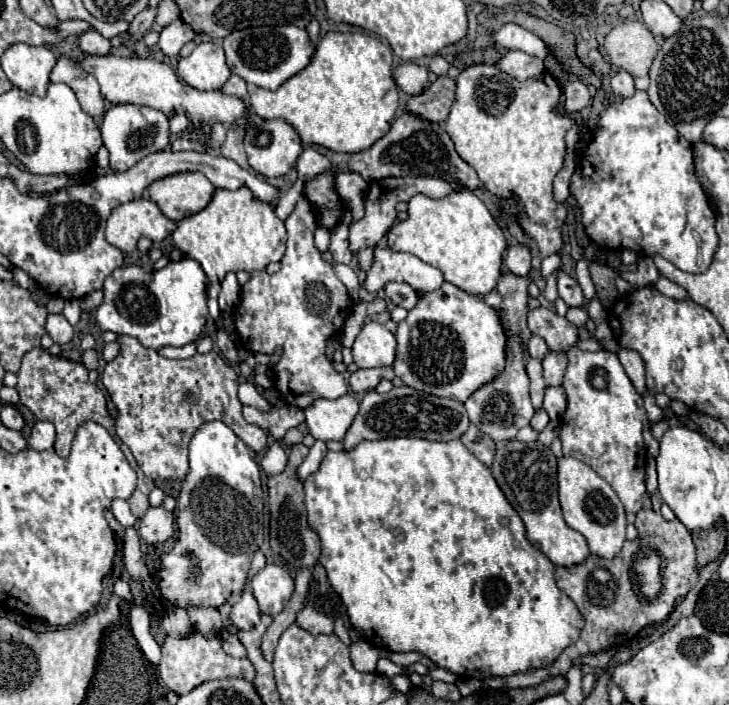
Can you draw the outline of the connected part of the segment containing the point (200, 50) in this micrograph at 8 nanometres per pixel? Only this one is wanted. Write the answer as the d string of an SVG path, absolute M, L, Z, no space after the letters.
M198 44L190 56L180 58L178 76L196 90L220 90L230 78L222 44Z

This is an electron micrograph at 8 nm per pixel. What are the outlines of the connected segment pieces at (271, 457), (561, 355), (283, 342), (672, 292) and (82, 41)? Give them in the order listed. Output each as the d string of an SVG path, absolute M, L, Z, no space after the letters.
M274 442L261 459L260 467L266 474L280 474L286 468L288 456L278 442Z
M548 352L546 358L542 360L542 368L544 368L546 388L560 386L566 368L566 352Z
M304 198L298 200L294 212L288 216L286 230L288 230L288 242L286 242L286 254L280 262L282 268L276 274L268 274L264 270L250 272L250 280L242 286L240 308L236 308L236 330L240 334L244 348L250 352L272 354L276 348L284 350L280 360L278 360L278 366L274 366L276 388L282 392L282 396L288 400L288 404L298 406L298 408L306 408L316 398L336 400L336 398L348 394L348 384L346 384L344 376L332 368L324 350L326 350L328 338L342 332L344 320L348 318L352 304L350 304L346 286L334 274L332 264L326 262L314 246L316 220L314 220L314 214Z
M660 276L660 278L658 278L658 282L656 282L656 288L658 288L660 292L664 292L666 296L676 296L676 298L686 298L686 290L684 290L684 288L680 288L678 284L674 284L672 280L664 278L664 276Z
M90 30L90 32L84 32L80 38L78 38L78 44L80 48L86 52L86 54L92 54L92 56L106 56L110 54L112 46L110 46L110 40L104 38L100 32L96 30Z

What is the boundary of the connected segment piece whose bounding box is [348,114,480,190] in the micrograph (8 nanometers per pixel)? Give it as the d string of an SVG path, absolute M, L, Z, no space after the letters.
M412 114L398 116L392 122L390 132L382 136L372 148L352 154L348 168L352 172L358 172L366 182L382 180L388 176L444 176L446 180L456 180L468 190L480 188L480 180L474 168L458 156L446 130Z

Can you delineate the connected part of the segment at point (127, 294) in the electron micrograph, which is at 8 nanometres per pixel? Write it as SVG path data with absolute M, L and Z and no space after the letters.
M182 258L170 262L162 270L144 272L138 264L128 264L116 268L104 280L104 300L96 310L96 324L100 330L112 330L118 336L132 336L140 340L146 348L162 346L184 346L194 342L206 324L206 274L200 262L192 258Z

